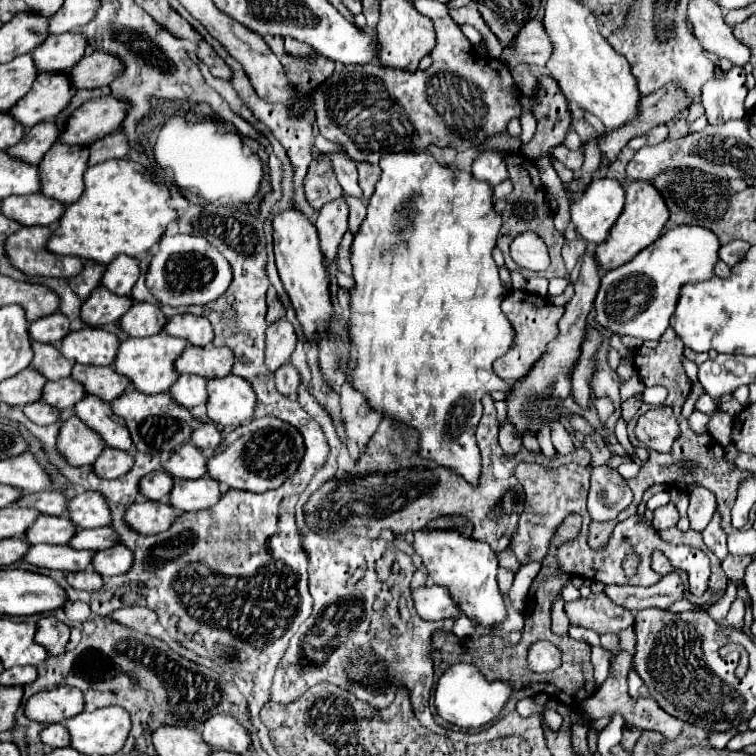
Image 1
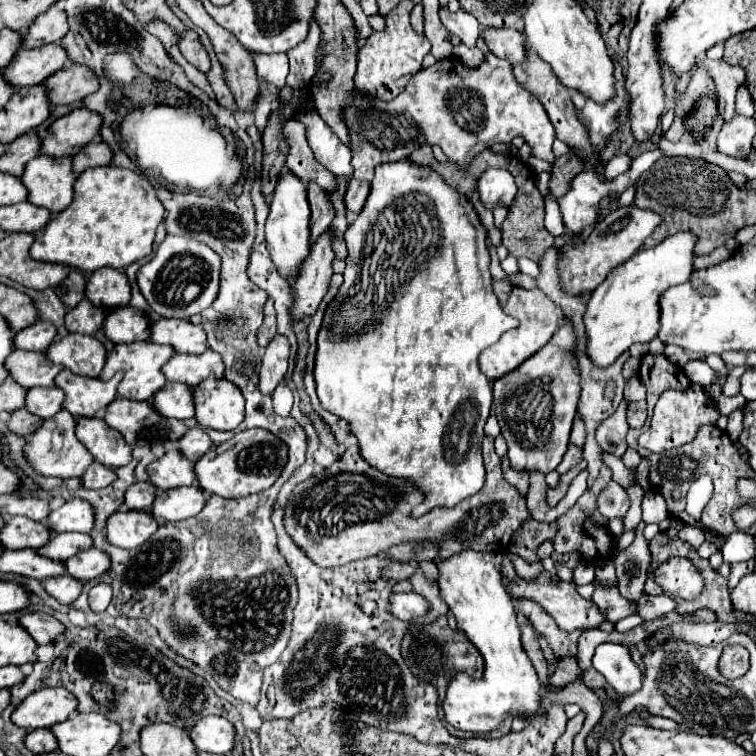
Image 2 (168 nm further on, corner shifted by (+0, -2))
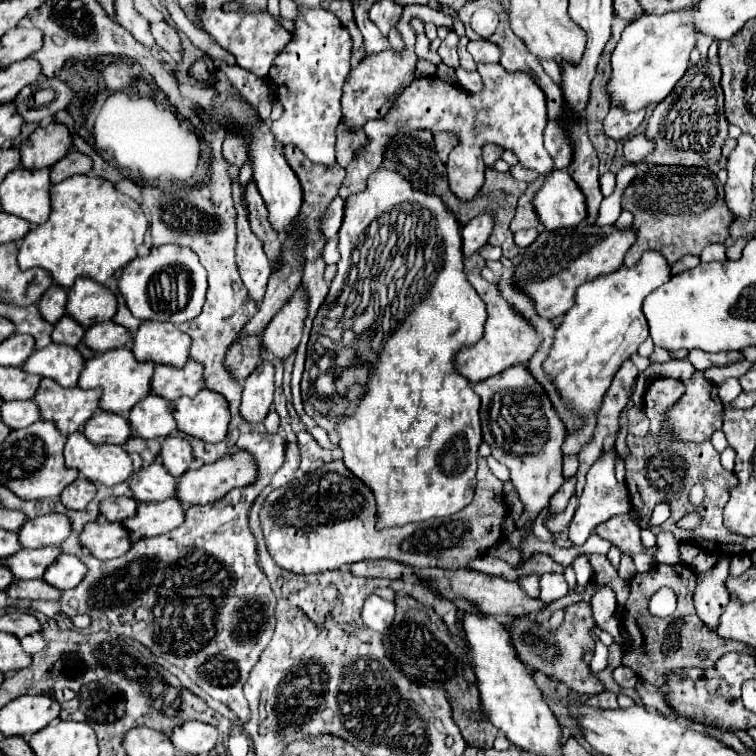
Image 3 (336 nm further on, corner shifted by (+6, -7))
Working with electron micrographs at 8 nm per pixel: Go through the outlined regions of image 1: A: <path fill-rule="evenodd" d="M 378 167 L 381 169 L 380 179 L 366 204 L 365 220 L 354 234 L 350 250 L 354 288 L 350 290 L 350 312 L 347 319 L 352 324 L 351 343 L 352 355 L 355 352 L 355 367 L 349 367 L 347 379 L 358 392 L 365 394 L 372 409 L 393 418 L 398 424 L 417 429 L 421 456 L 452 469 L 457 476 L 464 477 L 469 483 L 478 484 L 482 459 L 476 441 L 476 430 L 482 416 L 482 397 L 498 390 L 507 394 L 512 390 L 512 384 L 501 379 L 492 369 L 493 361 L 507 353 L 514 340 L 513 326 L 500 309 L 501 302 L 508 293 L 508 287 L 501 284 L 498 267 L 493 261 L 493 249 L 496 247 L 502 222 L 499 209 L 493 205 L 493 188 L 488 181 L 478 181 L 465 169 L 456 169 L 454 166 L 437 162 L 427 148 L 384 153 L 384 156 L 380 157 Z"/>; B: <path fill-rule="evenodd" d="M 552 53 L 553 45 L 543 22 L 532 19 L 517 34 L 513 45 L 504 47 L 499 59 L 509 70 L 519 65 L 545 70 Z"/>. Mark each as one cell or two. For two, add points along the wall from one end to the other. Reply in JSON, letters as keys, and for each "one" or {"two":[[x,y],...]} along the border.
{"A":"one","B":"one"}

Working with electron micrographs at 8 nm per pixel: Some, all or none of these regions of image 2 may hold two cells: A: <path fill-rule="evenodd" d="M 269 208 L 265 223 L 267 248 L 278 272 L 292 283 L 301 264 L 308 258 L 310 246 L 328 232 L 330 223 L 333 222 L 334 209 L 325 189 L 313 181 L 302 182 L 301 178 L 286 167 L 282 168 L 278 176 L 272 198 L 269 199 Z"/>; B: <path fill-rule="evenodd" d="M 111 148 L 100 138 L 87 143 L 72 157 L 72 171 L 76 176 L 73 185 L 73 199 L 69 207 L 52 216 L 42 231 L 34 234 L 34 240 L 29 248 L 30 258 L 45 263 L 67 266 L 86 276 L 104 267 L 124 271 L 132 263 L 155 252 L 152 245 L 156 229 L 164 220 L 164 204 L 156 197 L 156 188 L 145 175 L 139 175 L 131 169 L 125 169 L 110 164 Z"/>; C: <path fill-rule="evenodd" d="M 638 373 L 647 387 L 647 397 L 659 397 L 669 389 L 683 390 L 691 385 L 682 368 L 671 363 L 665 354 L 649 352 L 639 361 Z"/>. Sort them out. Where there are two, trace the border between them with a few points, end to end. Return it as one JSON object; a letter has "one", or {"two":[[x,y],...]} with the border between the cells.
{"A":{"two":[[305,183],[310,211],[308,220],[310,245]]},"B":{"two":[[109,164],[85,168],[76,176]]},"C":"one"}

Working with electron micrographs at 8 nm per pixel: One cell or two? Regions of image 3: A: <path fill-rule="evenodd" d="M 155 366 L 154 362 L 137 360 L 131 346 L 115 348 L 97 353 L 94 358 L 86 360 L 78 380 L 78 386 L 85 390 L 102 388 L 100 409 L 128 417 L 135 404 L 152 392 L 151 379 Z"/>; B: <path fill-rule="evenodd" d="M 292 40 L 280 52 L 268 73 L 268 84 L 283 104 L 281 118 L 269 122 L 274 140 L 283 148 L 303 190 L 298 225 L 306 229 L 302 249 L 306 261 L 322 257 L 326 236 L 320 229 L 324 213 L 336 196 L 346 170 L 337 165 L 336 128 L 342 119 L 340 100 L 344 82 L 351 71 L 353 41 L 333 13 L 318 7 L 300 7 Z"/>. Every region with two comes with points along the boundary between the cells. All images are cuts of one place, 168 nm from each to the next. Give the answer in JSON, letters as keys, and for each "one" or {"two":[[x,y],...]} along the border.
{"A":"one","B":{"two":[[282,147],[286,143],[292,143],[308,159],[315,163],[327,166],[336,165]]}}

